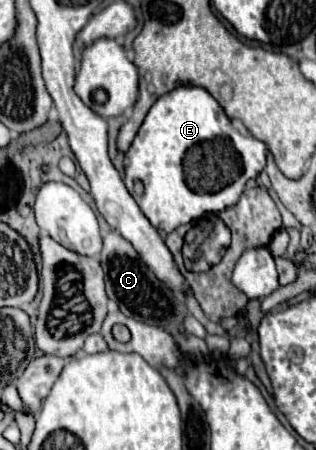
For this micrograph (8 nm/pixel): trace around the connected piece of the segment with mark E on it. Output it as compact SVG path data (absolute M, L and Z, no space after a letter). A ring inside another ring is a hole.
M179 85L155 101L125 153L125 185L151 225L171 233L203 213L219 213L235 205L245 183L263 171L265 153L263 141L245 137L231 127L229 117L207 91ZM135 181L143 183L143 195L135 193Z

